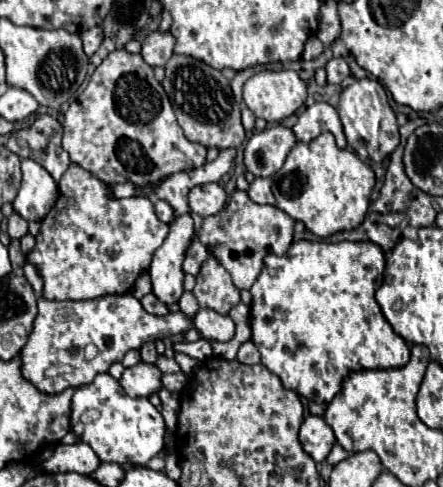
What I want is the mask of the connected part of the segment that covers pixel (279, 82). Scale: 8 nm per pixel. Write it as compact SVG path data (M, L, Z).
M283 69L283 71L259 71L249 77L243 85L243 101L253 111L255 117L263 117L269 123L279 123L281 119L293 115L307 99L307 85L297 75L297 71Z

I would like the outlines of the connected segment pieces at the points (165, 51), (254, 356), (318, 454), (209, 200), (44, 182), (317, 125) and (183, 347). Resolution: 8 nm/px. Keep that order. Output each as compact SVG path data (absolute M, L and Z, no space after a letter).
M153 31L149 35L143 37L141 41L141 57L151 65L165 65L167 59L173 55L173 45L175 45L175 37L171 35L171 31Z
M247 341L247 343L241 345L237 359L241 363L245 363L245 365L255 365L255 363L259 363L259 351L257 351L257 347L251 341Z
M307 415L303 419L303 425L299 429L299 441L301 447L317 461L325 461L331 447L335 445L335 435L331 427L325 423L323 417L317 415Z
M205 183L205 185L193 187L187 195L187 201L189 201L191 213L195 213L199 217L207 217L207 215L215 215L223 209L227 195L219 183Z
M23 159L21 169L23 183L17 193L17 199L13 201L13 209L19 211L19 215L23 215L27 221L41 221L59 197L57 183L33 159Z
M323 101L307 107L299 115L297 123L293 125L293 133L295 133L299 143L309 143L315 137L319 137L323 131L333 133L339 147L343 147L343 149L347 147L347 141L345 141L345 135L343 135L343 125L341 125L337 109L329 103L323 103Z
M201 339L201 341L195 341L195 343L173 343L173 349L187 353L189 357L195 357L199 361L209 359L213 355L213 349L211 349L207 339Z

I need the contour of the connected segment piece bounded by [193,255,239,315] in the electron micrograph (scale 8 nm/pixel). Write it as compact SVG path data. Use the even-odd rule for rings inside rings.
M213 255L203 265L203 271L199 271L193 291L201 307L211 307L223 315L227 315L229 309L239 303L239 289L231 283L227 271L223 271L223 267L215 263Z

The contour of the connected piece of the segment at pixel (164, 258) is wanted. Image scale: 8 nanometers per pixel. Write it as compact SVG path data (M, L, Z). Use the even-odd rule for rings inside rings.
M189 213L175 217L169 223L169 235L153 255L153 263L149 267L149 275L153 281L153 293L163 299L163 303L171 305L183 293L183 259L185 253L195 239L195 225Z

